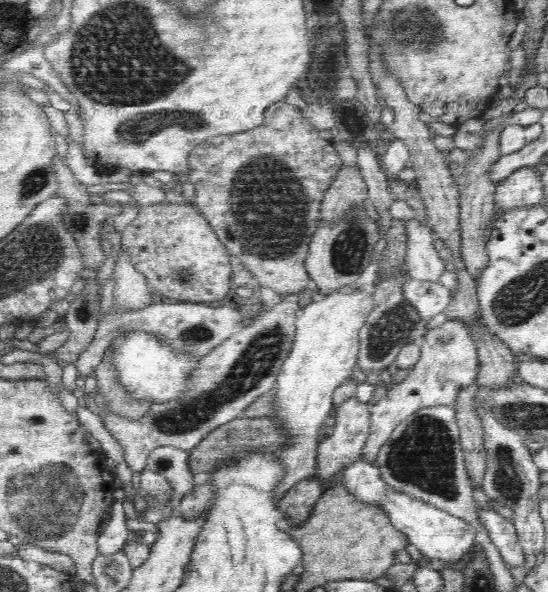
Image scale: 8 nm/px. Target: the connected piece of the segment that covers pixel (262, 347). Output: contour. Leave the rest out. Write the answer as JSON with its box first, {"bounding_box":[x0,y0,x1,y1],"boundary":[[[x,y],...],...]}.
{"bounding_box":[99,294,305,472],"boundary":[[[289,294],[284,296],[282,302],[278,304],[267,305],[262,312],[256,315],[256,318],[241,322],[231,337],[221,342],[207,355],[204,355],[203,359],[199,360],[197,370],[192,372],[191,379],[188,380],[188,387],[180,399],[165,404],[153,404],[149,412],[141,419],[127,420],[107,411],[99,402],[99,406],[104,412],[104,416],[101,418],[105,418],[102,419],[105,428],[123,447],[123,457],[131,471],[142,472],[146,468],[146,459],[149,457],[149,453],[157,447],[172,446],[189,453],[221,425],[234,421],[233,419],[243,418],[246,409],[253,402],[277,388],[277,377],[285,359],[291,353],[291,347],[293,347],[297,314],[304,304],[305,302],[302,302],[297,294]]]}

